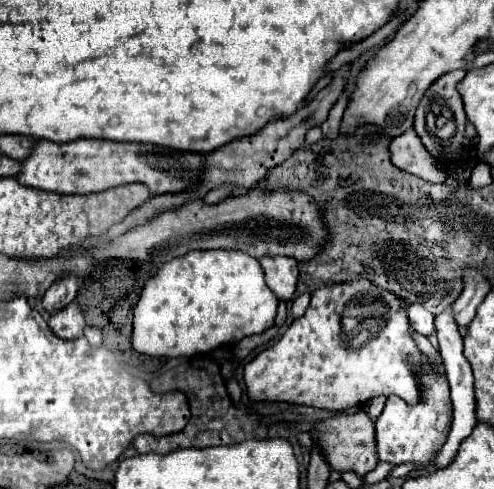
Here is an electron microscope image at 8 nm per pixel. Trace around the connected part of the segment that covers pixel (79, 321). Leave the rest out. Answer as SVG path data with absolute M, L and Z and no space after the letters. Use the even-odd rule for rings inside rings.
M72 301L72 305L66 305L66 309L62 309L60 313L54 313L48 321L48 327L60 339L70 341L70 339L82 337L86 323L84 323L84 315L82 315L78 303Z

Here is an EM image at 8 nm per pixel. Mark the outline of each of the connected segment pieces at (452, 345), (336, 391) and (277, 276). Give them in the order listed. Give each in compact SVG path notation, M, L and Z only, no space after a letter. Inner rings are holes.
M448 307L444 313L440 313L436 317L436 331L438 331L438 343L440 343L438 351L440 351L444 369L446 369L446 377L448 377L450 391L452 391L452 405L454 405L454 419L452 419L450 435L448 435L446 443L440 447L440 451L436 453L436 457L432 459L434 469L444 469L454 461L460 443L472 433L472 429L476 427L478 421L476 421L476 401L474 401L474 377L472 377L470 363L466 361L466 357L462 353L462 337L458 333L458 325L452 317L452 307Z
M362 277L316 289L304 317L296 319L278 343L264 349L244 367L244 383L250 399L284 401L328 411L346 411L350 407L364 405L378 395L398 395L406 403L418 403L420 389L416 375L412 373L410 359L416 359L420 349L408 333L410 323L406 309L408 303L404 303L400 297L364 281Z
M276 255L276 257L262 257L260 265L264 269L266 283L270 285L274 295L284 301L292 299L292 295L296 291L298 277L300 277L298 261L294 257Z

